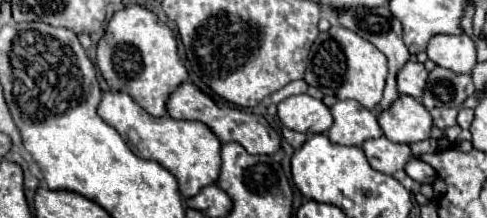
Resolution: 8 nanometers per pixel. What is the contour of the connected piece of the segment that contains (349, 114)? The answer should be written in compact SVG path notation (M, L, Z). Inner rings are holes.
M338 101L332 109L334 125L328 131L332 143L360 147L368 139L382 137L374 111L364 109L358 101Z

